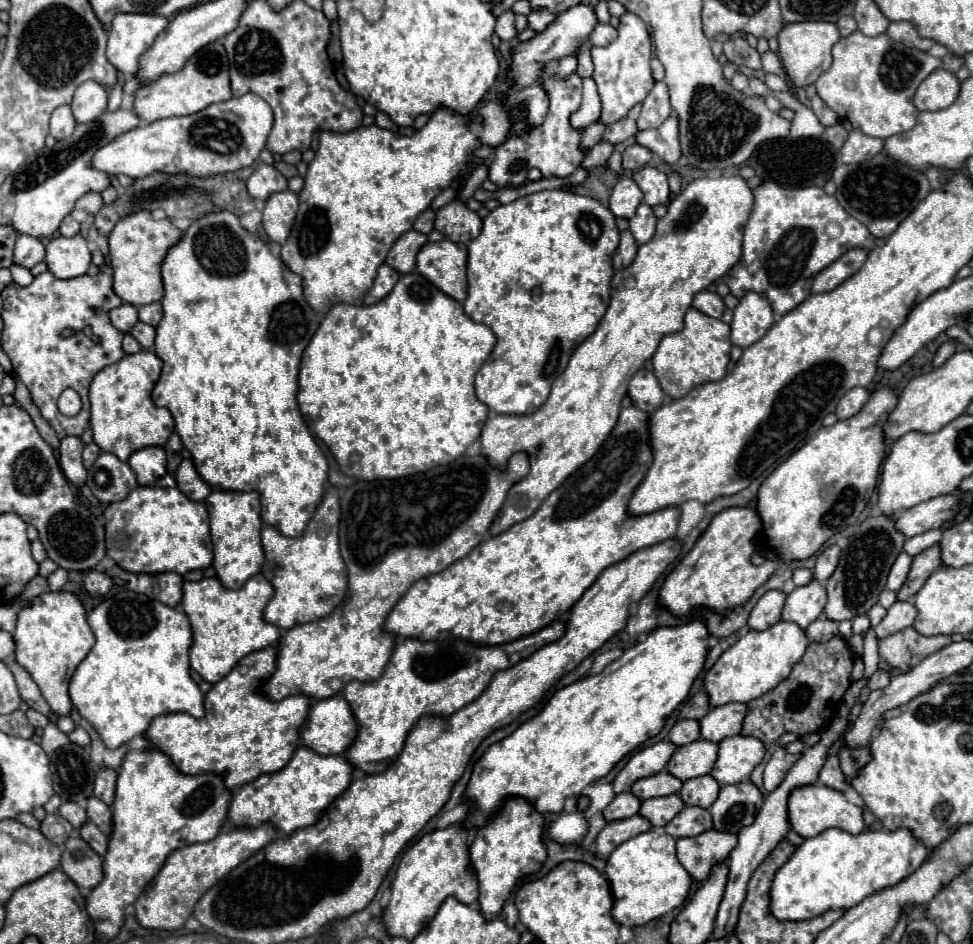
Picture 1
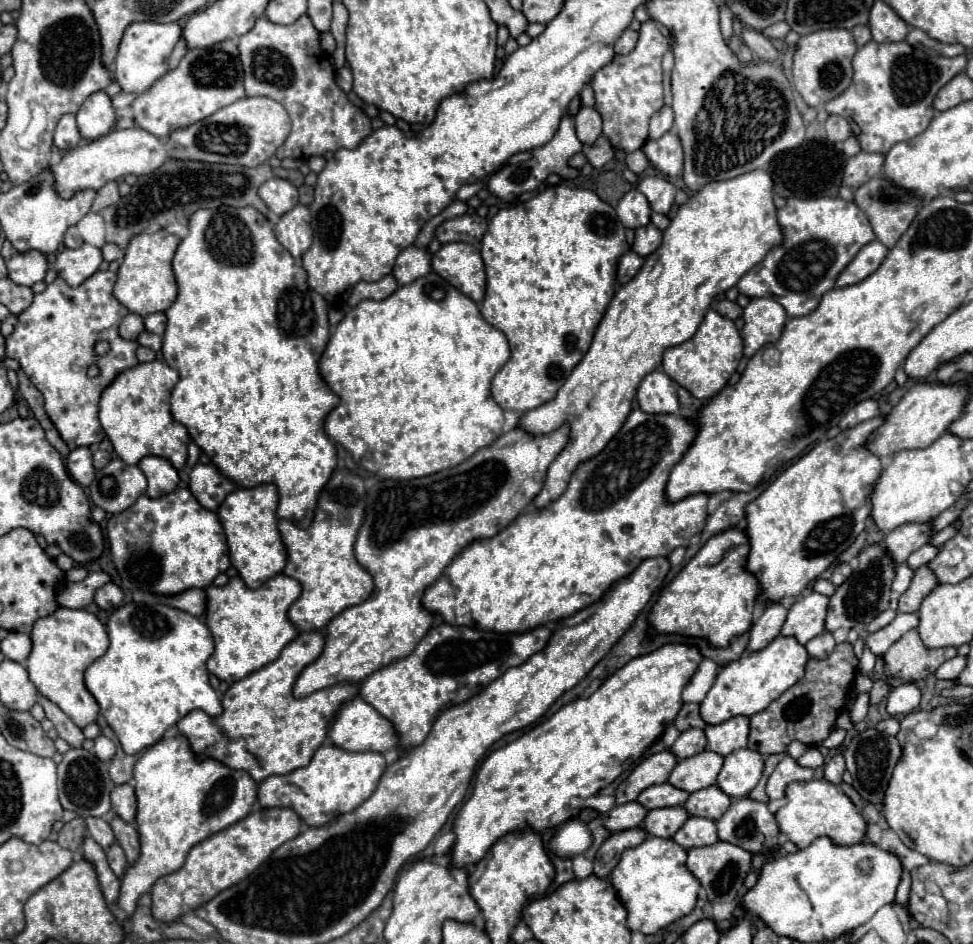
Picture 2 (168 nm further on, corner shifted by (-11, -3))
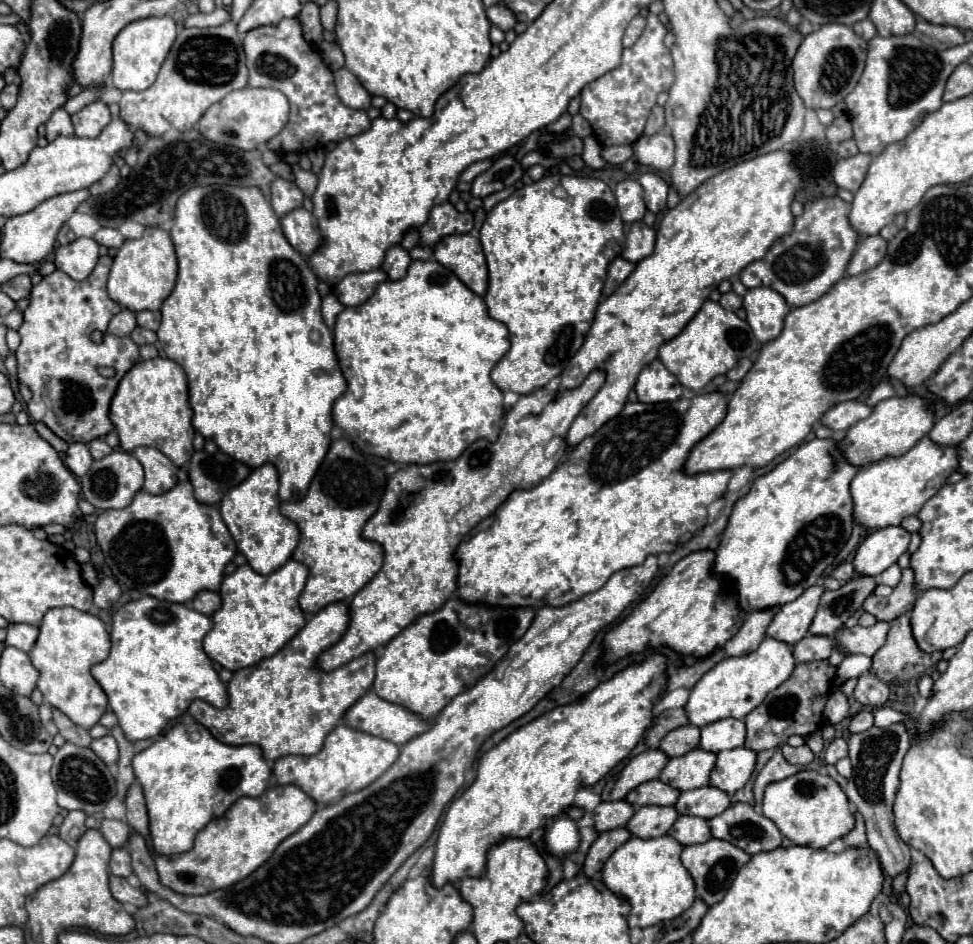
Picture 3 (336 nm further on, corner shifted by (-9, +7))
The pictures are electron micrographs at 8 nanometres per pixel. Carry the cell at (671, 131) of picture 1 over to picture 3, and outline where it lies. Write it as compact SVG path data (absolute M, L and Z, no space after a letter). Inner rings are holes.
M668 131L642 135L634 143L634 157L638 163L656 171L668 171L674 165L674 139Z

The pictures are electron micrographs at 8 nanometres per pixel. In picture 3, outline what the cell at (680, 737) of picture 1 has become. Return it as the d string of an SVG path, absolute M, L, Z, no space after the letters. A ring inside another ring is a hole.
M682 725L674 731L670 731L662 743L660 751L664 751L668 757L680 757L692 749L696 749L700 743L700 729L696 725Z

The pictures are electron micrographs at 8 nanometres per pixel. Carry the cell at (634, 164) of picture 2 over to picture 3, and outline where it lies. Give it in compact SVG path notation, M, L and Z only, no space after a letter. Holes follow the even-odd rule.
M614 145L614 147L602 147L602 157L612 165L622 165L624 161L634 157L632 145Z

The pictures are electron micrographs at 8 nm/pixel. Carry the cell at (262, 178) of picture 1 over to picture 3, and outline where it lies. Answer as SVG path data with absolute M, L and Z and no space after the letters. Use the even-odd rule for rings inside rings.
M282 177L274 179L270 187L270 203L278 217L284 217L288 211L296 207L302 207L302 199L304 199L304 193L294 181L288 181Z

